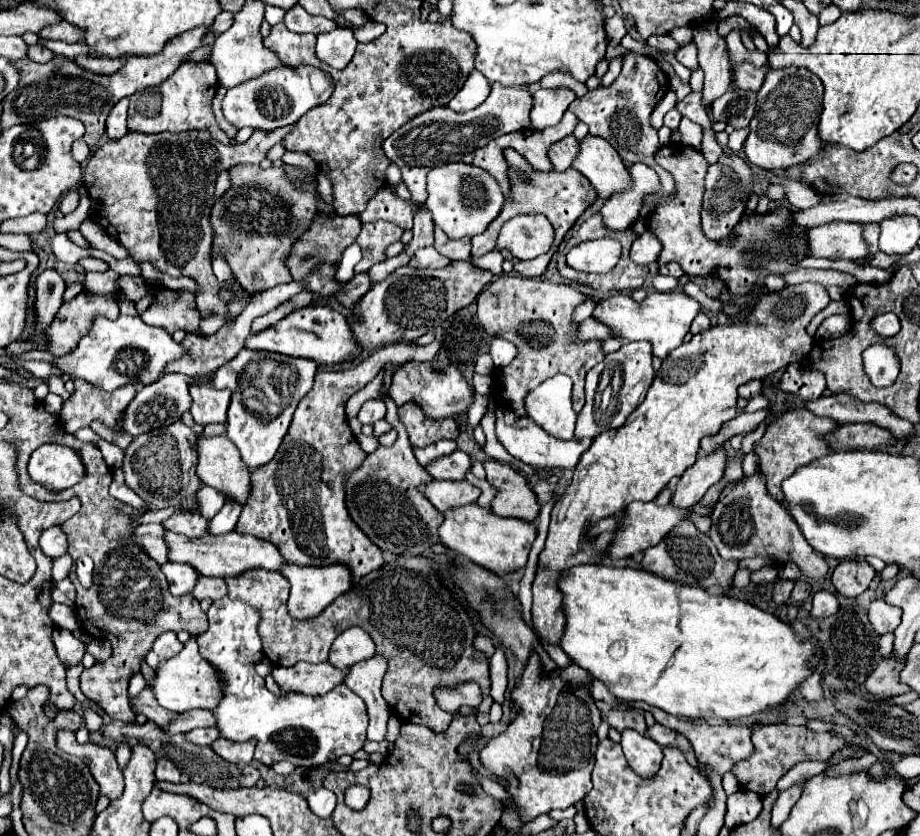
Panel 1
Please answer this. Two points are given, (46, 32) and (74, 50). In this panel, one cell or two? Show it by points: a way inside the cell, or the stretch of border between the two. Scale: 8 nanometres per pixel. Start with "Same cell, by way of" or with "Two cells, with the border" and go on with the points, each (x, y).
Two cells, with the border (41, 40), (62, 41), (68, 44), (75, 44), (81, 42)

